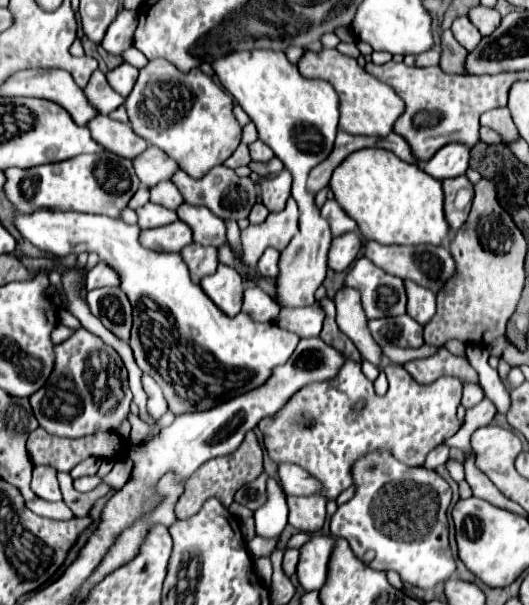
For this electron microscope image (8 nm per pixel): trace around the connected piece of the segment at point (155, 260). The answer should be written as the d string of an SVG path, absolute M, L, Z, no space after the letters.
M36 211L36 213L32 213L32 215L20 215L20 213L16 213L16 227L18 227L18 231L22 233L22 237L24 239L28 239L32 245L36 245L38 249L42 249L42 251L46 251L46 253L52 253L52 255L58 255L58 257L64 257L64 255L68 255L68 253L92 253L92 251L96 251L98 255L100 255L100 259L102 261L106 261L118 275L120 275L120 279L122 279L122 291L128 295L128 299L130 299L130 303L132 303L132 315L134 315L134 321L132 321L132 333L130 333L130 347L132 347L132 351L134 351L134 357L136 357L136 363L138 363L138 367L144 371L144 373L148 373L150 377L154 377L156 379L156 383L162 387L162 391L164 391L164 397L166 397L166 401L168 401L168 411L172 411L174 415L182 415L184 411L206 411L208 407L216 407L216 405L220 405L220 403L224 403L224 401L228 401L228 399L232 399L232 397L236 397L236 395L240 395L240 393L246 393L246 391L252 391L252 389L256 389L256 387L260 387L262 383L266 383L268 381L268 377L272 375L272 369L274 367L278 367L278 365L284 365L288 359L290 359L290 355L294 353L294 349L296 349L296 345L298 345L298 341L300 341L300 337L296 335L296 333L290 333L290 331L286 331L286 329L280 329L276 323L254 323L248 315L244 315L244 313L240 313L240 315L236 315L234 319L230 319L228 315L224 315L212 301L210 301L210 297L202 291L202 287L198 287L198 285L194 285L192 283L192 279L190 279L190 275L188 275L188 267L184 265L184 261L180 259L180 255L178 253L162 253L162 251L152 251L152 249L146 249L146 247L142 247L140 243L138 243L138 235L140 235L140 227L138 225L128 225L128 223L124 223L122 219L112 219L112 217L106 217L106 215L86 215L86 213L74 213L74 211L68 211L68 213L62 213L62 211Z

